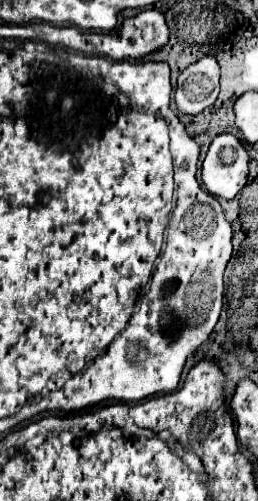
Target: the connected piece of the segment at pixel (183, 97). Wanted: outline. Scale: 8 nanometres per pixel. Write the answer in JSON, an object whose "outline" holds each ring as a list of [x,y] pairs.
{"outline":[[[213,56],[185,68],[177,80],[175,104],[183,114],[199,114],[213,106],[219,94],[219,64]]]}

